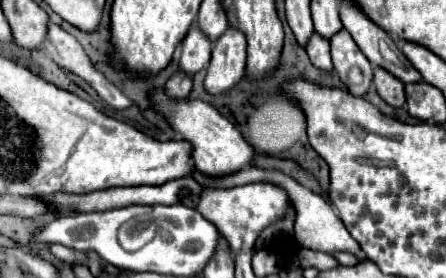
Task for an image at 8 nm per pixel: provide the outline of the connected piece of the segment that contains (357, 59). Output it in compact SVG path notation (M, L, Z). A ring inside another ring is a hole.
M342 28L330 38L330 54L346 88L356 96L364 96L372 86L372 64L352 40L348 30Z

